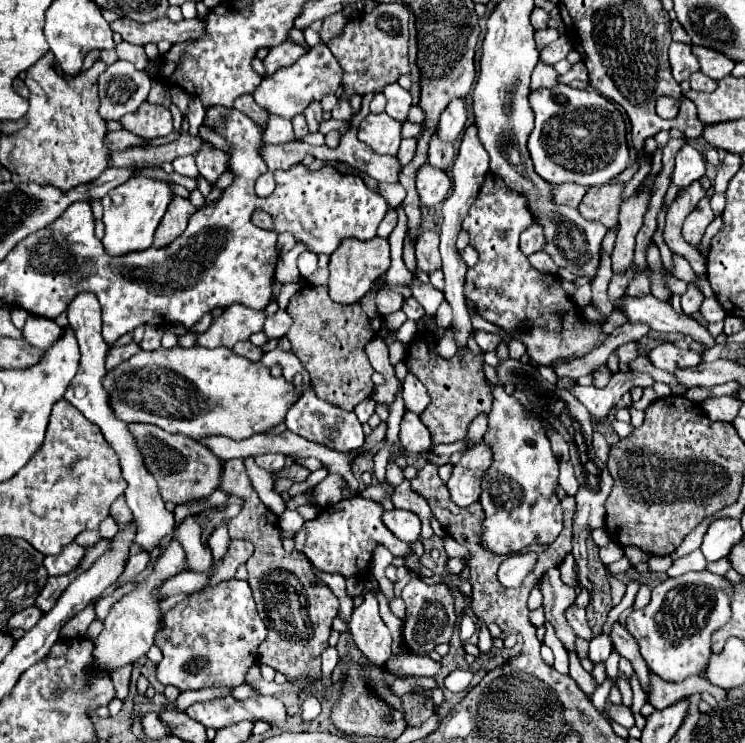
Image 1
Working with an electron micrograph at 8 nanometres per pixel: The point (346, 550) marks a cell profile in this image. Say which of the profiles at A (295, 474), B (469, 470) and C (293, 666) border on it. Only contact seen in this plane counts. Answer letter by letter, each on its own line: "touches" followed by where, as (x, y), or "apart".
A: apart
B: apart
C: touches (308, 559)

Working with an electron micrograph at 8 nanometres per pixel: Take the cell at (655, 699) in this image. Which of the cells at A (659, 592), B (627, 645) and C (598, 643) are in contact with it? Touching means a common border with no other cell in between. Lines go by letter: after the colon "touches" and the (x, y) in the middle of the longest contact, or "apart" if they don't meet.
A: touches (674, 682)
B: touches (649, 682)
C: apart

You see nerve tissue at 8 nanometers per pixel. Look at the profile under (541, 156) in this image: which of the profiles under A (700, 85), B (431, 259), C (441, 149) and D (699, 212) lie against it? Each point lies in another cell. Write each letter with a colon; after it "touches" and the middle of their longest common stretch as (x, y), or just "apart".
A: apart
B: apart
C: apart
D: apart

